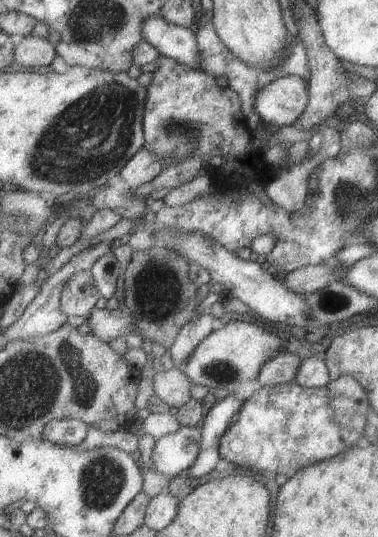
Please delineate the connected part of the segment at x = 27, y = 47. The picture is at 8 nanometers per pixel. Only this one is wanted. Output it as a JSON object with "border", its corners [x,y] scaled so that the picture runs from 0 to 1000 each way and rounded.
{"border":[[[74,65],[42,88],[42,112],[69,127],[135,123],[153,104],[153,84],[132,78],[127,69]]]}

